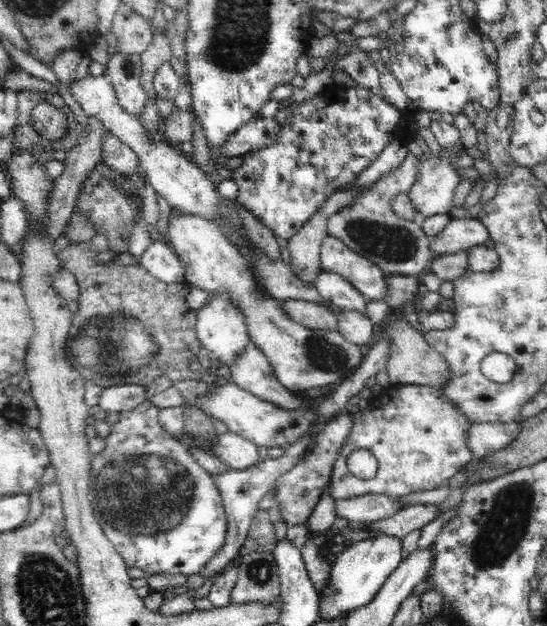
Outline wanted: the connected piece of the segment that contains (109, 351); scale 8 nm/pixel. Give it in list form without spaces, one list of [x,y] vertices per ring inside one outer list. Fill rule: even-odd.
[[[91,240],[69,244],[60,251],[62,267],[75,274],[78,284],[78,311],[74,313],[72,326],[65,342],[65,355],[69,364],[83,376],[85,383],[101,387],[125,384],[151,383],[167,369],[189,368],[189,358],[203,347],[196,334],[197,315],[187,302],[187,284],[158,282],[149,271],[140,266],[116,265],[97,262],[99,252],[93,250]]]

